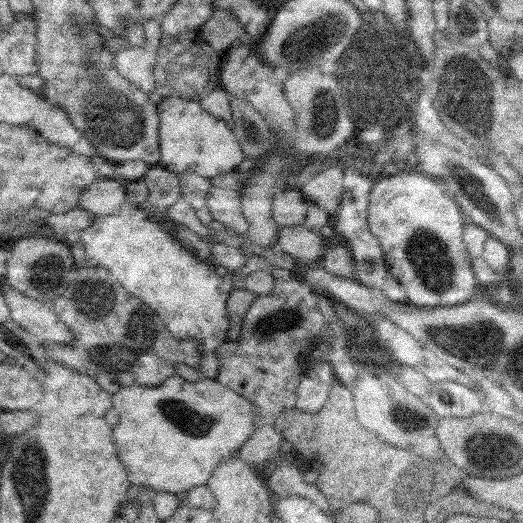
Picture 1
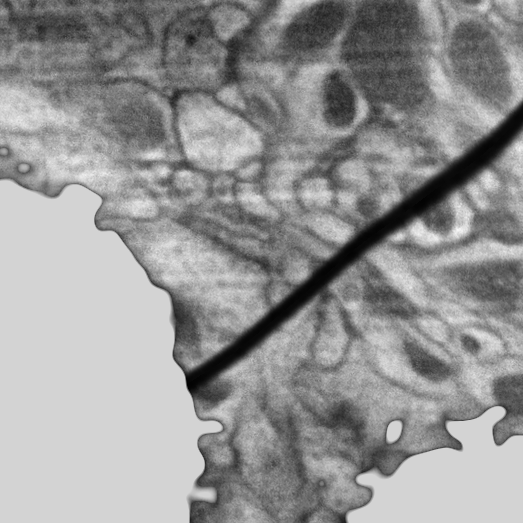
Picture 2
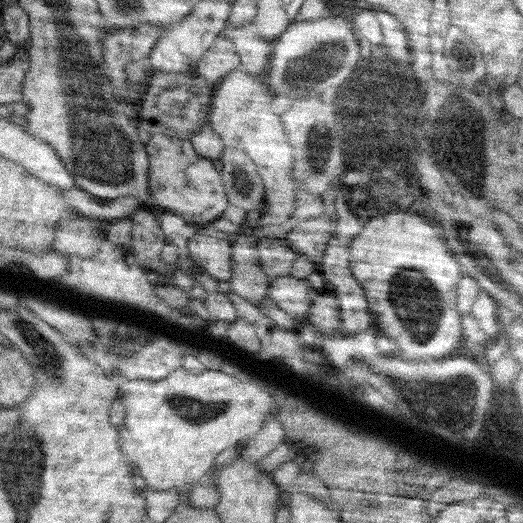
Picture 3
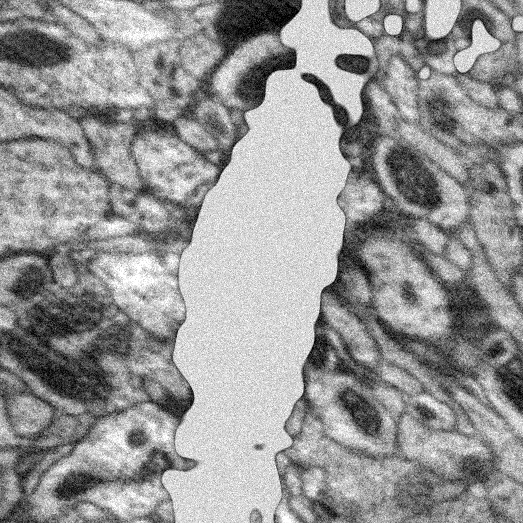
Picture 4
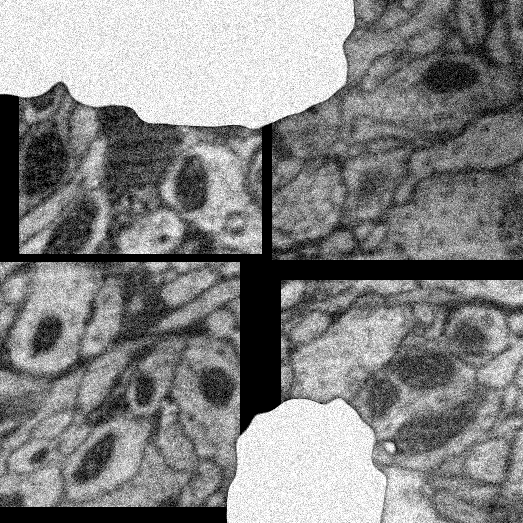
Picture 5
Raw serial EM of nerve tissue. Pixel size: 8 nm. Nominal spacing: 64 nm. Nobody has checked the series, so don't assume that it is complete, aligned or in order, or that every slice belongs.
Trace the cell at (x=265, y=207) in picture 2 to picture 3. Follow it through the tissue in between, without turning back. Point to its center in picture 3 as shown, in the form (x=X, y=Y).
(x=211, y=254)

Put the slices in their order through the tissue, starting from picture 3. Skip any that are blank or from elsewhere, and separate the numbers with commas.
3, 1, 2, 5, 4

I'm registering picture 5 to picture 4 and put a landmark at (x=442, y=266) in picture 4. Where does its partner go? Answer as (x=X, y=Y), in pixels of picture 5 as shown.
(x=13, y=308)

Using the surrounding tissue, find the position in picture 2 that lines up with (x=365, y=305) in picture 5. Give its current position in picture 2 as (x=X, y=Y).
(x=181, y=225)

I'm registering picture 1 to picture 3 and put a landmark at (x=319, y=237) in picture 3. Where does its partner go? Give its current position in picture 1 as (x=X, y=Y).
(x=331, y=193)

